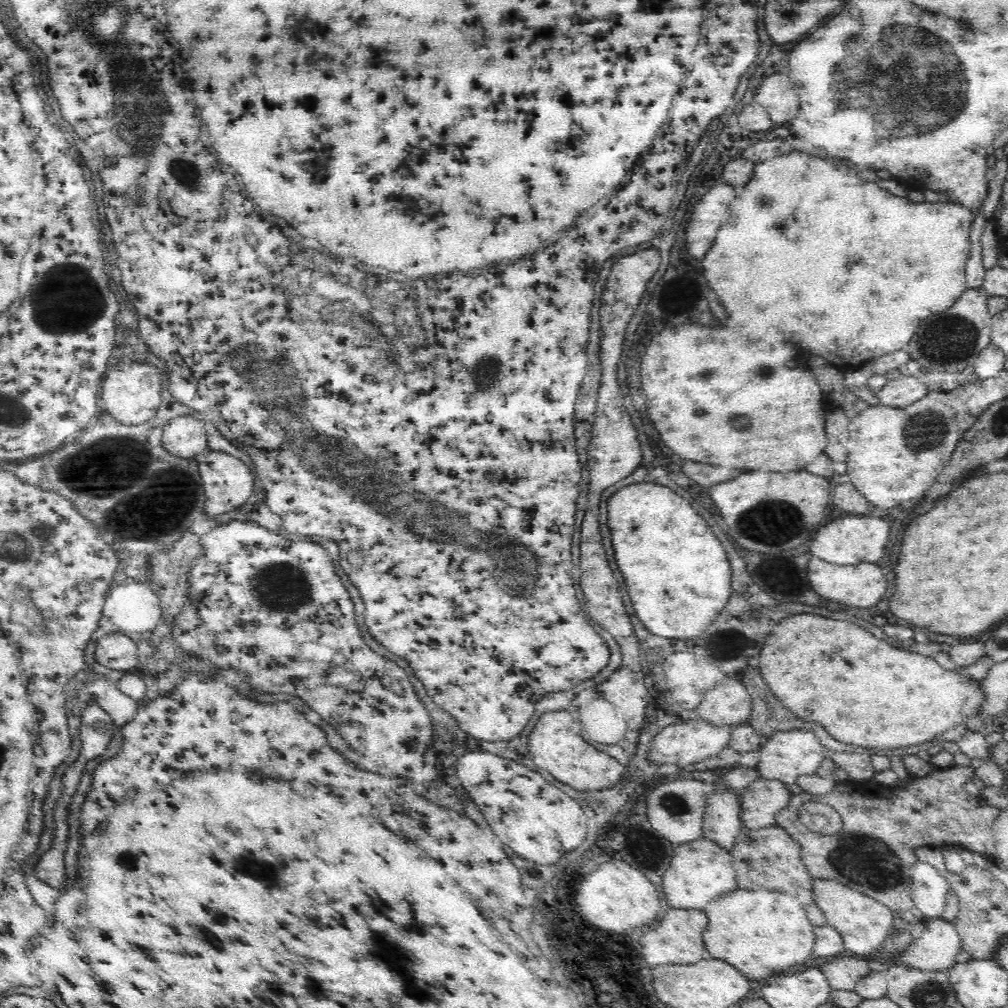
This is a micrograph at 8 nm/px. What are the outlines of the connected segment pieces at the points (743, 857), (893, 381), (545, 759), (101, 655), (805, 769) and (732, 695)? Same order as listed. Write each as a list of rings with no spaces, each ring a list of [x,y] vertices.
[[[775,824],[760,830],[748,830],[742,827],[729,853],[738,888],[742,888],[742,890],[744,888],[746,890],[764,888],[764,890],[789,894],[801,904],[812,927],[822,927],[827,924],[826,917],[819,909],[813,895],[813,878],[799,857],[799,844],[792,840],[783,828],[777,827]]]
[[[900,374],[888,375],[888,380],[877,395],[880,404],[891,407],[905,407],[920,400],[929,388],[917,376],[904,376]]]
[[[567,710],[546,712],[536,722],[536,728],[530,734],[530,756],[536,766],[546,768],[558,780],[572,784],[580,790],[600,790],[616,784],[623,773],[622,763],[612,758],[608,753],[599,751],[582,736],[580,723],[574,720]]]
[[[114,631],[98,640],[95,657],[105,667],[126,672],[138,666],[138,647],[124,632]]]
[[[811,730],[776,731],[760,748],[758,763],[754,767],[757,776],[764,780],[778,780],[782,784],[796,784],[797,776],[814,774],[826,757],[826,750]]]
[[[726,678],[703,694],[693,717],[716,728],[747,724],[751,715],[751,698],[746,687],[735,679]]]

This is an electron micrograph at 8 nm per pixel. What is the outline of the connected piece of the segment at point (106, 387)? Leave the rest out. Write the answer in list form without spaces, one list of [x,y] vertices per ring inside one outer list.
[[[140,362],[120,364],[106,374],[106,380],[102,384],[102,402],[108,414],[112,414],[118,422],[126,426],[138,426],[156,416],[162,400],[161,390],[160,374],[152,366]]]

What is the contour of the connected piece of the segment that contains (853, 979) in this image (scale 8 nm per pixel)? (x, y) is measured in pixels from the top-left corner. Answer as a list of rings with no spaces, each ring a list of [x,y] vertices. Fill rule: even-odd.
[[[853,954],[842,956],[842,958],[830,958],[828,964],[819,967],[832,990],[854,991],[856,982],[870,974],[868,962],[864,962],[862,958],[857,958]]]

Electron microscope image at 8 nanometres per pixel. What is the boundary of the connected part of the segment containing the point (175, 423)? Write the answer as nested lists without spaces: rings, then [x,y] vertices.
[[[192,416],[175,418],[165,425],[161,440],[162,446],[176,458],[196,458],[206,453],[208,448],[208,432],[204,424]]]

